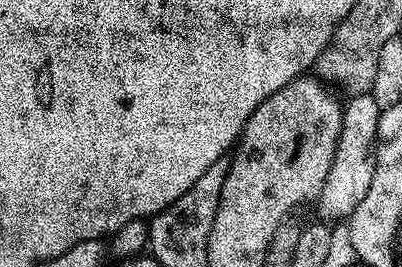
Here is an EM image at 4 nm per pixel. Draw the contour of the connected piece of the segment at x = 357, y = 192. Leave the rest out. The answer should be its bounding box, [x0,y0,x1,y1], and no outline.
[315,94,382,221]

